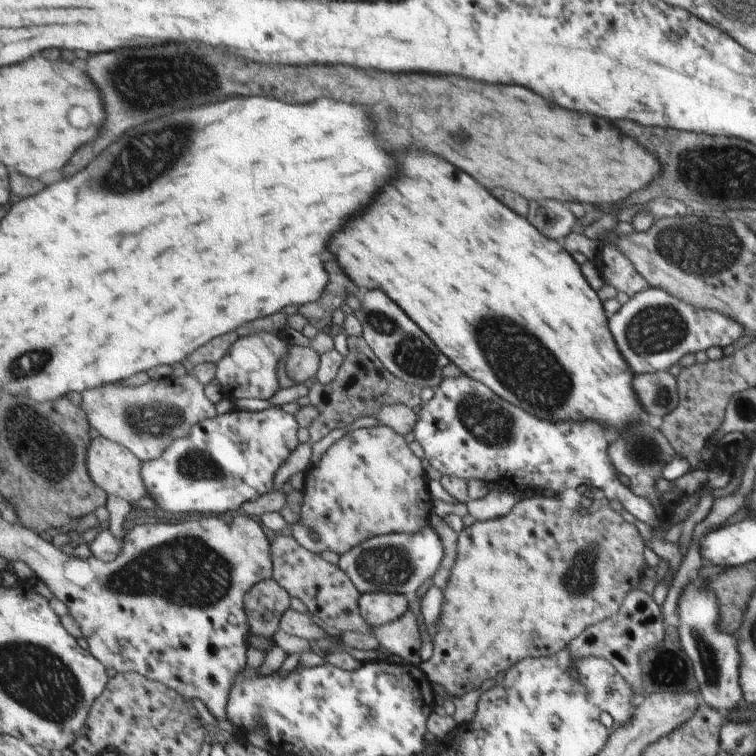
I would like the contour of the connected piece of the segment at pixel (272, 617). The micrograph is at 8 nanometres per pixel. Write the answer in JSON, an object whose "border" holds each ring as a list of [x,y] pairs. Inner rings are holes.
{"border":[[[262,580],[256,583],[246,593],[246,609],[250,616],[250,620],[254,620],[254,632],[256,636],[266,636],[271,638],[279,630],[280,618],[282,614],[290,608],[291,597],[290,594],[276,580]]]}

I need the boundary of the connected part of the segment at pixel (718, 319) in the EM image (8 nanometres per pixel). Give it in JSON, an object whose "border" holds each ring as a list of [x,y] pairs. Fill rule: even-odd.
{"border":[[[658,287],[631,296],[610,316],[610,324],[614,324],[614,336],[618,336],[626,360],[634,364],[634,372],[638,374],[666,371],[684,354],[702,352],[711,346],[723,349],[745,334],[745,328],[733,317],[714,309],[697,309]]]}

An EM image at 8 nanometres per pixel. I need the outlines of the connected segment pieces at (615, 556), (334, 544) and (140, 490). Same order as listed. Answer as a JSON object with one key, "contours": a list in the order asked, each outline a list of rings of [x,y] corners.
{"contours":[[[[535,494],[533,498],[521,498],[514,504],[507,516],[495,520],[476,521],[469,528],[459,534],[456,544],[456,562],[450,570],[448,584],[444,588],[444,604],[438,618],[437,634],[434,638],[434,651],[429,660],[422,661],[419,668],[426,672],[426,676],[434,684],[439,684],[450,696],[463,697],[467,692],[481,688],[485,680],[494,680],[502,676],[510,668],[526,659],[550,657],[563,651],[569,644],[577,639],[586,628],[594,627],[604,620],[616,615],[625,602],[625,598],[632,592],[647,585],[646,579],[646,536],[642,536],[642,528],[638,524],[630,524],[614,504],[597,502],[595,499],[585,498],[582,495],[557,494],[555,496],[541,496]]],[[[388,426],[364,428],[349,432],[334,442],[318,464],[305,471],[304,504],[300,520],[288,527],[287,532],[310,552],[332,551],[342,555],[366,540],[388,533],[421,532],[430,525],[434,512],[434,492],[430,492],[430,468],[427,461],[418,458],[410,448],[410,440]]],[[[104,436],[95,439],[93,448],[90,448],[90,475],[94,476],[94,482],[104,488],[106,492],[115,494],[129,503],[136,503],[141,498],[150,496],[150,488],[146,486],[144,477],[144,467],[145,462],[130,448]]]]}

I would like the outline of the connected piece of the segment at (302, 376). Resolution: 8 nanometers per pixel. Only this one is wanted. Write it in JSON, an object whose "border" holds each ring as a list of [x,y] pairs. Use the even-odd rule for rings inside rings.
{"border":[[[294,345],[285,360],[286,375],[296,384],[311,382],[317,374],[319,358],[320,355],[311,346]]]}

